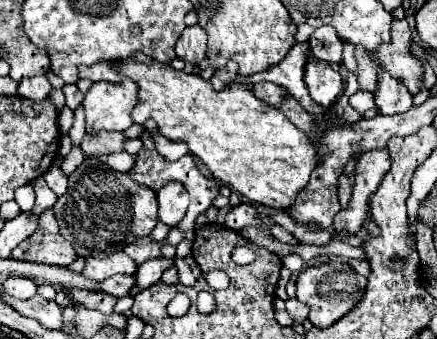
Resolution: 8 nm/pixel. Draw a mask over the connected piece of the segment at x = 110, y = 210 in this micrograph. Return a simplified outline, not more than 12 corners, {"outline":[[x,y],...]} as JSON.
{"outline":[[97,159],[55,203],[77,255],[153,231],[155,193]]}

